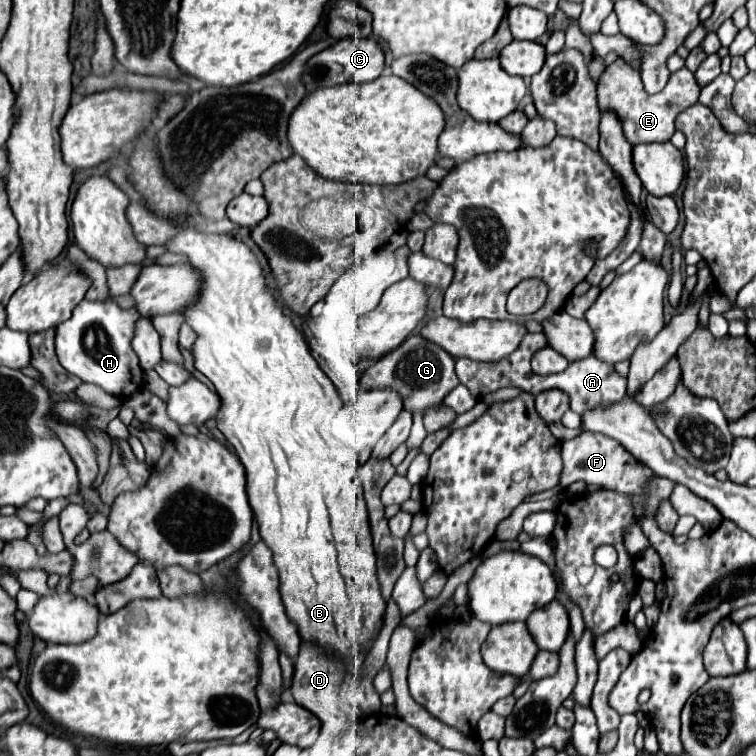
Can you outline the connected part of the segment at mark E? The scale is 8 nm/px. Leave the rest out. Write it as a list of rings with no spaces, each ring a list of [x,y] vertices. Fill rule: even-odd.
[[[615,60],[611,66],[605,68],[597,82],[597,102],[599,110],[611,110],[617,114],[619,122],[623,124],[623,134],[629,140],[629,144],[637,146],[643,142],[667,142],[675,132],[675,118],[679,112],[683,112],[687,106],[695,104],[699,98],[699,86],[693,78],[693,72],[687,68],[681,68],[679,72],[673,72],[667,86],[659,92],[649,96],[643,90],[641,76],[631,70],[623,60]]]

